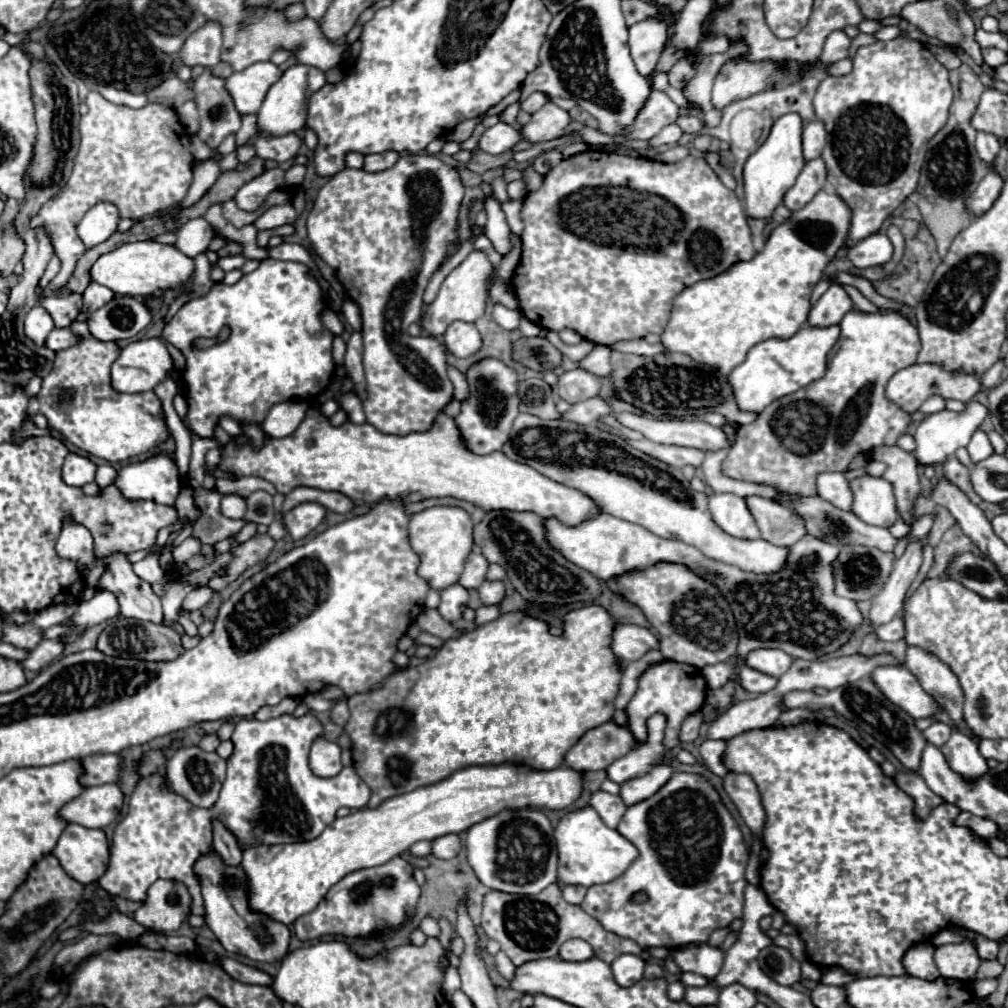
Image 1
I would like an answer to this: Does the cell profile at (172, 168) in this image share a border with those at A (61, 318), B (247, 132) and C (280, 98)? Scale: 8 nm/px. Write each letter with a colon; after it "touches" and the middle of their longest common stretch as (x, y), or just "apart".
A: touches (52, 296)
B: apart
C: apart

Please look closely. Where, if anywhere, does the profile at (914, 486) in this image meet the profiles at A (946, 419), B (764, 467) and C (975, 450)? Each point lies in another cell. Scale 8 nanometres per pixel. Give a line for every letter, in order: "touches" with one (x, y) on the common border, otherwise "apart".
A: touches (916, 460)
B: touches (881, 445)
C: apart

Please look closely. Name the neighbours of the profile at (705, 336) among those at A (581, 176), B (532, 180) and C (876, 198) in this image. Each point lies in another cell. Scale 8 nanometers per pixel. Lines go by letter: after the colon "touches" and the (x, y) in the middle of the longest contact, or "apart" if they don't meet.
A: touches (702, 280)
B: apart
C: touches (849, 208)

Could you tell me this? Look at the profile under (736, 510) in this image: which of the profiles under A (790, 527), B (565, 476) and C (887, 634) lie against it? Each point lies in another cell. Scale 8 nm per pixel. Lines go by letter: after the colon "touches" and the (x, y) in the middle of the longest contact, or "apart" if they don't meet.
A: touches (753, 517)
B: touches (721, 528)
C: apart

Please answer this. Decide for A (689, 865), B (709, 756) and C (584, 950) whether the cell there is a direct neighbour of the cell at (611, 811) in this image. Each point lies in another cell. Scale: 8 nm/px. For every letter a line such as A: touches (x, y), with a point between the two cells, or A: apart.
A: touches (621, 817)
B: apart
C: apart

